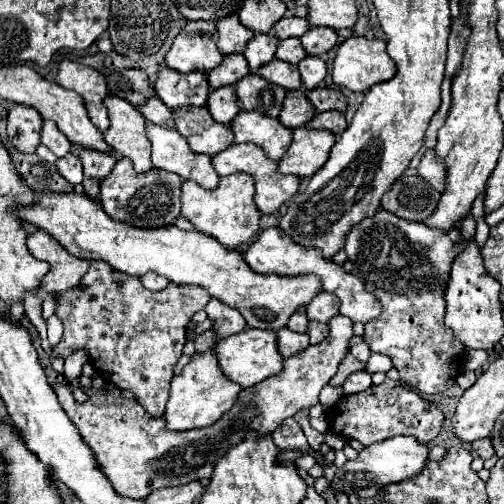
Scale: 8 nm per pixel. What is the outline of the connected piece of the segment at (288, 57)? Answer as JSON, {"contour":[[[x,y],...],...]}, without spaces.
{"contour":[[[290,37],[290,39],[284,39],[284,41],[280,41],[280,43],[278,43],[276,59],[296,65],[296,63],[300,63],[304,57],[306,57],[306,51],[304,51],[304,47],[302,47],[300,39]]]}

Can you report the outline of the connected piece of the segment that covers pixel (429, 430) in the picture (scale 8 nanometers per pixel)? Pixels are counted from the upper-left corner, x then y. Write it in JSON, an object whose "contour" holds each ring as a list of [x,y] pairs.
{"contour":[[[386,379],[380,385],[370,385],[368,391],[344,395],[326,411],[326,421],[330,433],[344,439],[356,439],[364,447],[396,435],[414,435],[420,443],[430,443],[442,429],[444,413],[434,403],[424,401],[416,391],[404,387],[400,381]]]}

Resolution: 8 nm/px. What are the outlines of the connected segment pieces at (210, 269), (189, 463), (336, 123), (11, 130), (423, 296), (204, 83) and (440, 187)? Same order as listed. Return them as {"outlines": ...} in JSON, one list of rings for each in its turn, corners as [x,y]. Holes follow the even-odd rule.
{"outlines":[[[[48,193],[42,199],[36,195],[36,207],[28,207],[26,211],[20,209],[18,215],[28,221],[34,223],[36,227],[48,231],[56,241],[60,241],[74,257],[82,257],[82,259],[100,259],[110,263],[114,269],[134,275],[134,277],[142,277],[148,271],[156,271],[164,277],[168,277],[168,281],[174,283],[192,283],[192,285],[200,285],[204,289],[210,291],[212,297],[228,303],[230,307],[238,309],[248,327],[252,329],[272,329],[278,331],[280,327],[286,327],[290,315],[298,309],[308,305],[320,291],[322,291],[322,283],[318,275],[260,275],[256,271],[252,271],[246,261],[242,259],[242,255],[238,251],[232,249],[224,249],[216,239],[200,233],[200,231],[182,231],[176,225],[170,227],[162,227],[162,229],[152,229],[152,231],[142,231],[142,229],[134,229],[128,227],[120,221],[114,221],[112,217],[108,217],[102,209],[102,205],[94,199],[90,199],[88,195],[78,195],[78,193],[70,193],[70,195],[54,195]]],[[[336,315],[330,323],[330,335],[320,345],[310,345],[306,351],[284,361],[284,369],[264,379],[254,387],[240,391],[234,407],[224,413],[212,427],[196,431],[168,431],[164,419],[150,417],[136,401],[122,397],[118,387],[110,387],[110,393],[94,393],[86,403],[74,401],[66,385],[56,385],[56,395],[62,409],[78,427],[82,439],[94,451],[102,471],[114,485],[116,493],[130,499],[146,499],[152,491],[162,487],[184,485],[196,479],[210,479],[212,467],[224,457],[236,443],[242,443],[250,431],[258,435],[274,433],[274,429],[288,417],[294,417],[300,409],[308,409],[318,403],[318,393],[332,379],[340,362],[348,353],[348,341],[352,333],[352,321],[344,315]]],[[[328,111],[328,113],[318,113],[312,117],[312,121],[306,123],[308,129],[328,129],[336,137],[346,129],[346,119],[344,113],[340,111]]],[[[12,105],[8,111],[8,139],[22,153],[34,153],[40,145],[42,117],[28,105]]],[[[384,209],[372,219],[364,219],[356,225],[346,239],[344,249],[354,263],[352,273],[364,281],[366,289],[374,293],[378,301],[384,301],[380,319],[366,323],[364,341],[374,353],[390,357],[400,371],[400,381],[404,385],[410,383],[418,393],[432,395],[446,391],[454,385],[464,365],[466,347],[454,337],[452,329],[444,325],[444,287],[448,283],[450,263],[464,251],[466,243],[468,239],[462,237],[460,227],[452,227],[452,231],[436,231],[424,223],[398,219]],[[394,287],[408,289],[404,297],[398,297],[394,295]]],[[[166,65],[160,67],[154,83],[158,97],[170,107],[202,107],[210,95],[210,85],[202,73],[178,73]]],[[[428,149],[418,165],[418,175],[424,177],[438,193],[444,191],[444,163],[436,159],[436,151]]]]}

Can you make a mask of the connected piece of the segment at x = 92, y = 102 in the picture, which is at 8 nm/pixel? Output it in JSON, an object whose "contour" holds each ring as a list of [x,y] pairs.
{"contour":[[[64,59],[60,63],[56,83],[62,85],[64,89],[72,89],[72,91],[80,93],[84,103],[86,103],[90,121],[102,133],[108,129],[108,111],[106,111],[102,101],[110,95],[110,91],[108,91],[108,85],[106,85],[106,77],[102,73],[98,73],[92,67]]]}

